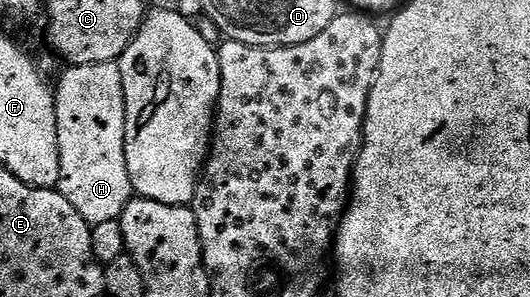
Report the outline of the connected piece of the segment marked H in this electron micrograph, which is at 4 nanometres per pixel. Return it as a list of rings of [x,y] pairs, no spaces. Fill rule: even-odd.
[[[117,61],[69,65],[57,85],[59,183],[57,188],[90,226],[120,219],[135,194],[125,154],[125,96]]]

